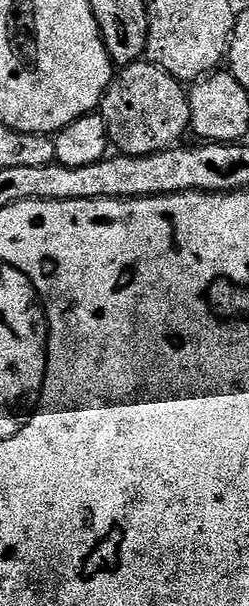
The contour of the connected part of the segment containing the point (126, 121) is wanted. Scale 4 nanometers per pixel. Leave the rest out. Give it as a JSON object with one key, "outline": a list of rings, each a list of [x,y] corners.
{"outline":[[[147,59],[136,61],[133,65],[125,65],[113,76],[112,84],[104,92],[104,100],[98,110],[108,128],[108,139],[113,146],[116,145],[125,157],[141,157],[157,153],[163,149],[171,149],[176,141],[185,132],[189,132],[192,123],[192,112],[185,86],[175,81],[165,69],[159,69]]]}

